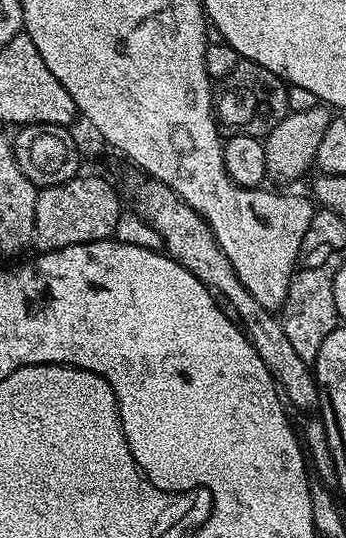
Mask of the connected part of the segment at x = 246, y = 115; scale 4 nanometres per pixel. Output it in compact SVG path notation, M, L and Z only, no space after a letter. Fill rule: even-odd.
M240 61L236 69L232 69L232 73L228 73L228 77L220 81L219 87L222 88L219 91L217 88L216 91L216 122L227 136L247 135L262 139L269 135L272 129L276 129L276 125L280 125L280 121L284 121L284 117L291 112L286 96L287 84L276 73L264 69L264 65Z

